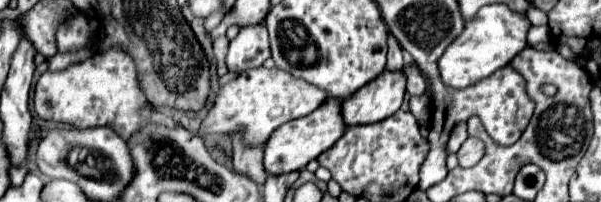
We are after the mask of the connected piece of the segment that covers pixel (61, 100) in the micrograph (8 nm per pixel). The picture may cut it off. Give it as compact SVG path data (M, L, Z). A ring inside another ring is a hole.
M119 47L97 53L87 61L71 65L69 69L59 73L47 71L39 77L35 87L35 111L39 113L39 117L49 121L61 121L79 129L109 125L123 139L129 139L131 131L137 131L137 127L147 121L157 121L171 127L173 121L163 115L151 113L145 103L147 97L137 85L137 71L133 67L133 61L129 59L129 55L119 51Z

